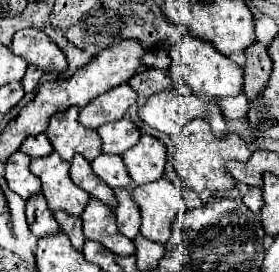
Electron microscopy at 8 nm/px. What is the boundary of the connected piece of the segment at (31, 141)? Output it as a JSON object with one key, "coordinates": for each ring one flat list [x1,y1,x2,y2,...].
{"coordinates":[[38,134,38,136,26,138,26,142,22,142,20,152,28,154,30,158,42,158,42,156,52,154,52,144,50,144,50,140,46,138,46,134]]}

